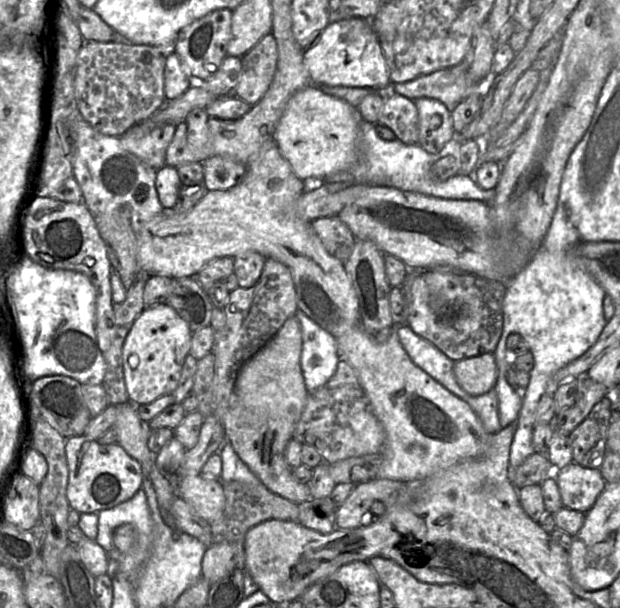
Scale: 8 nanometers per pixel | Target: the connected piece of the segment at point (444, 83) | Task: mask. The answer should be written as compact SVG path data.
M465 61L460 64L418 77L412 81L394 84L393 91L415 101L432 98L444 103L450 110L473 94L486 95L494 80L491 73L479 83L469 80Z

